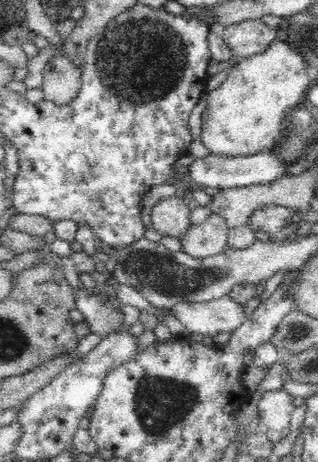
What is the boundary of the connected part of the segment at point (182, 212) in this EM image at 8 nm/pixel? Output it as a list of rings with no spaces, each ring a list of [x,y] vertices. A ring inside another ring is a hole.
[[[162,198],[151,212],[153,228],[161,236],[172,236],[181,240],[192,227],[190,208],[183,198]]]

